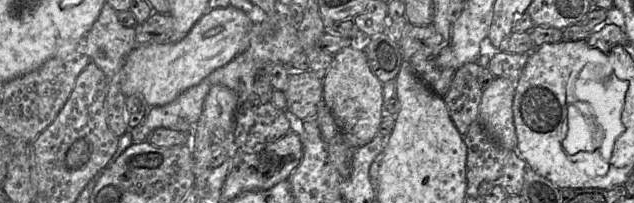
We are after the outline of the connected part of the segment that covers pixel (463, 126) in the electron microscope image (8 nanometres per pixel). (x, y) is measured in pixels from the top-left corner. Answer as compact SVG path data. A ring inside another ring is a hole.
M469 62L456 70L445 95L444 102L450 117L464 136L469 126L478 120L479 104L483 89L480 85L480 76L483 71L477 63Z

